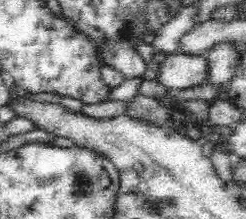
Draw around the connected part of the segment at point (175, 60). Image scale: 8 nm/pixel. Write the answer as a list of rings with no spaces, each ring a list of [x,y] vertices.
[[[172,54],[166,56],[165,59],[158,62],[158,69],[156,69],[156,81],[165,87],[165,89],[188,89],[200,85],[205,74],[205,58],[203,57],[188,57],[182,54]]]

